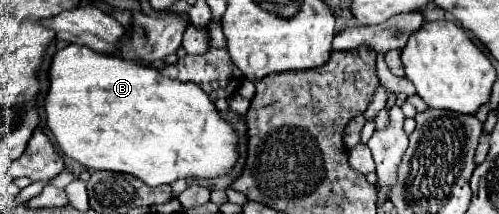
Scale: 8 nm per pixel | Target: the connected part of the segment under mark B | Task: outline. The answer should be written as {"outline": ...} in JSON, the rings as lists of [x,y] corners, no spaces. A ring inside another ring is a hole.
{"outline":[[[70,44],[56,52],[50,66],[46,116],[48,128],[66,156],[78,160],[92,172],[110,170],[132,174],[152,188],[172,184],[178,178],[218,178],[228,174],[238,162],[238,134],[220,116],[200,86],[166,78],[154,68],[144,68],[118,56],[98,54],[86,46]]]}

